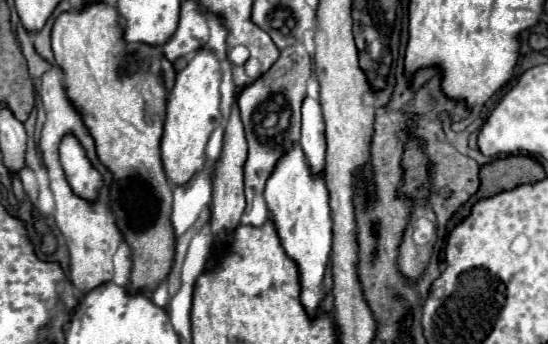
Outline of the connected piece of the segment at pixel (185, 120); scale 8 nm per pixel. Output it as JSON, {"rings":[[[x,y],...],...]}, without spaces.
{"rings":[[[199,50],[195,52],[187,68],[181,70],[175,78],[175,86],[167,96],[165,124],[161,136],[161,162],[169,180],[177,186],[187,184],[205,168],[205,148],[211,132],[219,124],[219,60],[213,52]]]}

